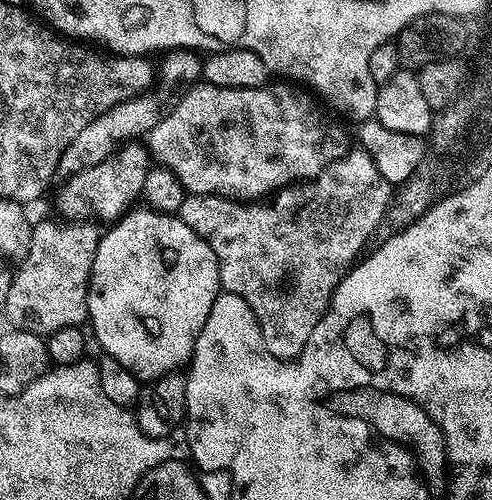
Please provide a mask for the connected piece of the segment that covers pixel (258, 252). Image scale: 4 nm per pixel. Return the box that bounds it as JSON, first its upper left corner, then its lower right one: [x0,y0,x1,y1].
[179,149,394,360]

